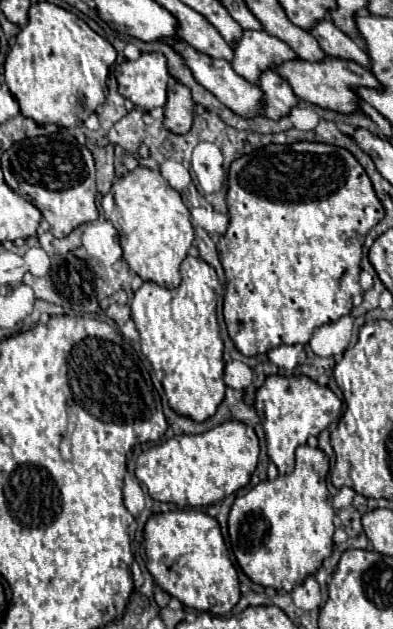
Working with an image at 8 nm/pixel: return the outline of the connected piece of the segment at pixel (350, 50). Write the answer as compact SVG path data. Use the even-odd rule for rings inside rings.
M330 19L320 21L312 29L312 35L320 43L320 47L326 51L326 55L334 55L338 59L350 59L362 67L370 65L370 57L366 55L366 51L356 41L352 41L346 33L342 33L338 27L334 27Z

